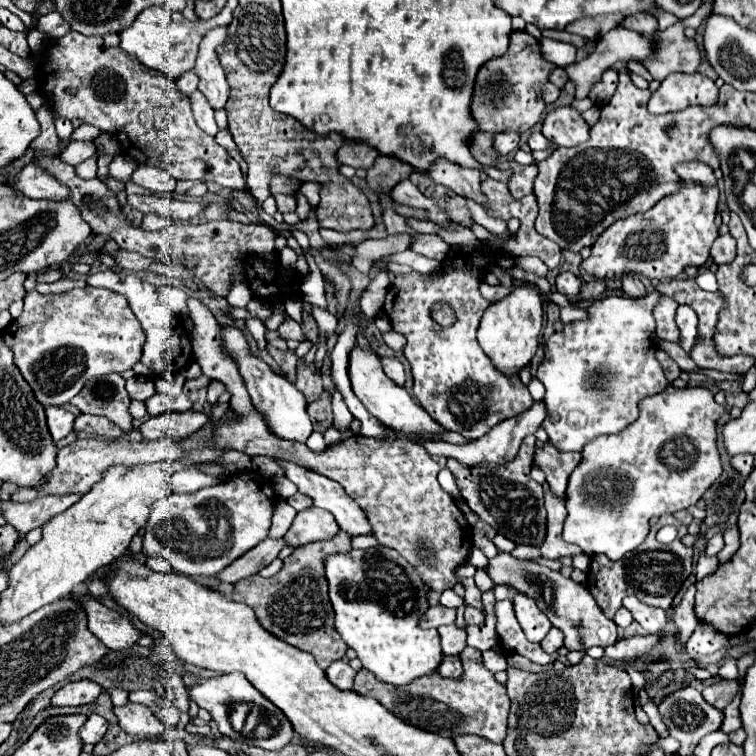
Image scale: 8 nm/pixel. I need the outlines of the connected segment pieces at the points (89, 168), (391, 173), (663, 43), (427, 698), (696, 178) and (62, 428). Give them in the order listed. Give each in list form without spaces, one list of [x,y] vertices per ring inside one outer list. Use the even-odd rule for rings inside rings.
[[[89,158],[75,168],[81,178],[95,178],[97,176],[97,160],[95,158]]]
[[[379,154],[375,164],[367,170],[367,182],[375,194],[389,192],[397,182],[409,178],[411,172],[413,172],[411,164],[407,164],[395,156]]]
[[[673,24],[663,32],[657,32],[657,48],[655,56],[645,60],[645,68],[651,72],[655,80],[663,80],[673,72],[695,74],[701,64],[701,52],[695,40],[683,36],[683,26]]]
[[[465,648],[461,652],[463,674],[461,678],[443,678],[433,672],[429,676],[419,676],[411,684],[393,686],[377,680],[373,672],[361,668],[355,676],[353,690],[361,696],[371,696],[383,704],[393,716],[399,716],[403,722],[417,726],[421,730],[439,734],[439,736],[459,736],[459,734],[477,734],[489,738],[491,742],[503,742],[507,734],[507,714],[509,714],[509,696],[505,684],[497,682],[493,672],[483,666],[481,652],[477,648]]]
[[[683,164],[681,168],[677,168],[677,172],[681,174],[681,178],[685,182],[691,182],[691,184],[699,184],[699,186],[715,186],[717,184],[713,170],[707,164]]]
[[[47,406],[45,408],[45,416],[47,416],[47,428],[51,432],[51,438],[57,442],[61,438],[65,438],[73,426],[71,420],[75,420],[75,416],[71,412],[67,412],[61,406]]]

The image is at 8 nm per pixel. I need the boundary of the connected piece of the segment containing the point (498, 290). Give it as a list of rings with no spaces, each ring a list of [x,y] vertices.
[[[481,281],[481,288],[479,290],[481,290],[481,296],[485,300],[489,300],[489,302],[499,300],[499,298],[503,298],[503,296],[509,294],[509,288],[505,288],[505,286],[491,286],[491,284],[487,284],[484,281]]]

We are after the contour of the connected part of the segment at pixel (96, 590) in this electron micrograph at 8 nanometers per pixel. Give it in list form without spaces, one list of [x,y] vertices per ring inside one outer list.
[[[101,577],[94,578],[87,585],[89,593],[93,595],[96,599],[104,597],[107,593],[107,586]]]

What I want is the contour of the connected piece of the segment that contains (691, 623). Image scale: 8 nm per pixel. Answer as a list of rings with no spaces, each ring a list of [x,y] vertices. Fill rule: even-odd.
[[[689,586],[689,590],[685,592],[681,604],[675,608],[673,614],[675,620],[675,634],[679,636],[681,644],[687,642],[687,638],[693,634],[693,630],[699,626],[699,618],[695,616],[695,586]]]

